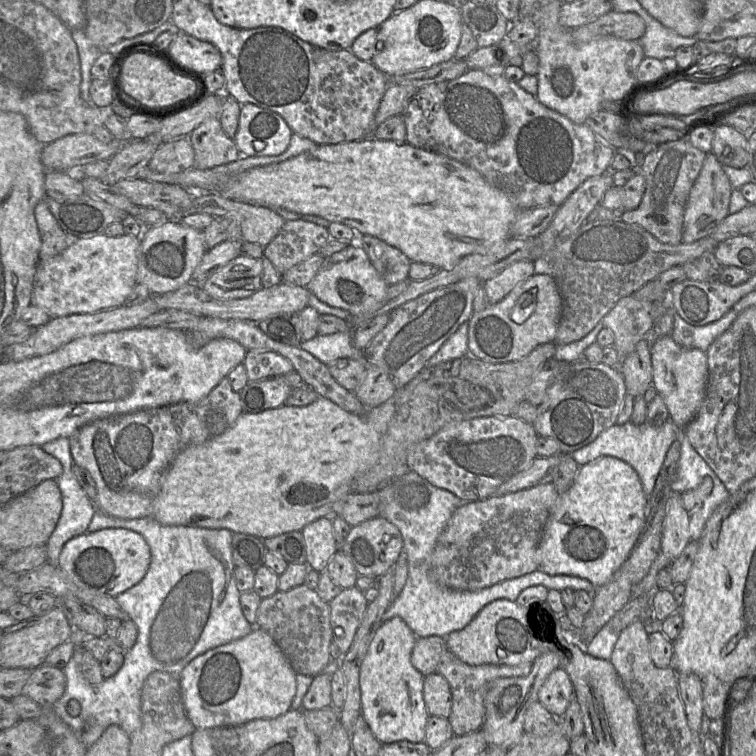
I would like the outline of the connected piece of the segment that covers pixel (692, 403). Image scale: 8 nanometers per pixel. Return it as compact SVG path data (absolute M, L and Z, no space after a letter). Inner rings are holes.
M669 335L658 338L651 345L653 386L663 397L671 419L684 428L698 413L706 394L708 366L706 353L698 348L678 345Z

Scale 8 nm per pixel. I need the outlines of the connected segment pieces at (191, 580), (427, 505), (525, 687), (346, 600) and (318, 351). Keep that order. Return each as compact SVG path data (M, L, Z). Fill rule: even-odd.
M97 509L88 532L106 528L124 528L141 534L149 545L151 560L144 578L118 594L115 599L128 613L137 626L138 636L135 644L124 652L124 663L119 671L98 685L91 685L81 672L81 659L84 649L75 646L72 658L62 669L66 677L63 695L53 704L54 713L66 723L84 744L90 748L100 738L107 727L119 725L131 735L142 725L141 691L146 678L154 671L164 671L180 677L186 665L206 651L247 636L254 628L245 618L240 594L234 576L235 565L232 560L233 532L226 528L201 528L184 525L163 525L153 517L125 519L110 516ZM71 700L80 703L80 714L71 716L68 712Z
M414 471L391 480L377 491L379 517L394 524L403 538L403 553L408 562L408 576L401 593L382 615L383 622L400 617L413 631L416 637L446 637L454 631L466 627L479 611L497 599L515 601L522 590L543 585L548 589L561 591L565 588L585 590L595 593L596 587L587 579L573 575L550 575L536 570L522 576L503 580L492 586L476 591L453 590L440 586L431 574L431 556L438 537L446 527L454 511L464 504L453 493L438 488Z
M552 651L541 654L533 662L532 670L526 677L497 678L487 686L485 695L485 720L481 727L489 746L509 749L515 745L525 733L524 719L529 705L538 701L538 692L548 676L560 668L560 660Z
M356 586L343 589L329 603L332 641L342 654L346 654L360 626L368 602Z
M353 330L329 335L317 335L302 342L300 348L311 353L328 365L339 358L352 358L365 361L364 351L355 347Z

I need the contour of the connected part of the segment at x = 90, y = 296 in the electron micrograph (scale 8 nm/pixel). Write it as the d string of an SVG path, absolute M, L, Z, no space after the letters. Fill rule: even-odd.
M100 234L72 239L60 254L40 259L34 277L31 305L47 312L51 318L95 313L123 306L137 284L138 252L141 237Z

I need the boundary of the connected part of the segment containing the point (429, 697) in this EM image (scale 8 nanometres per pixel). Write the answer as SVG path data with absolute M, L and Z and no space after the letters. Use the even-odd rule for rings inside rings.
M440 674L424 676L423 698L429 715L448 718L452 695L448 681Z

